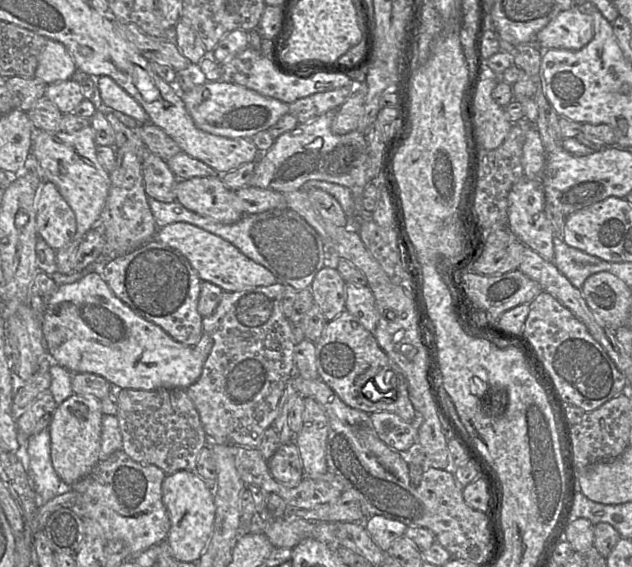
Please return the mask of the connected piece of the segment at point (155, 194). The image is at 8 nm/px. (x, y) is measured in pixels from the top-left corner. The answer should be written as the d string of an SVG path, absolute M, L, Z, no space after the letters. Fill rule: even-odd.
M147 153L142 160L142 174L148 198L164 203L176 201L174 187L178 181L166 161Z

